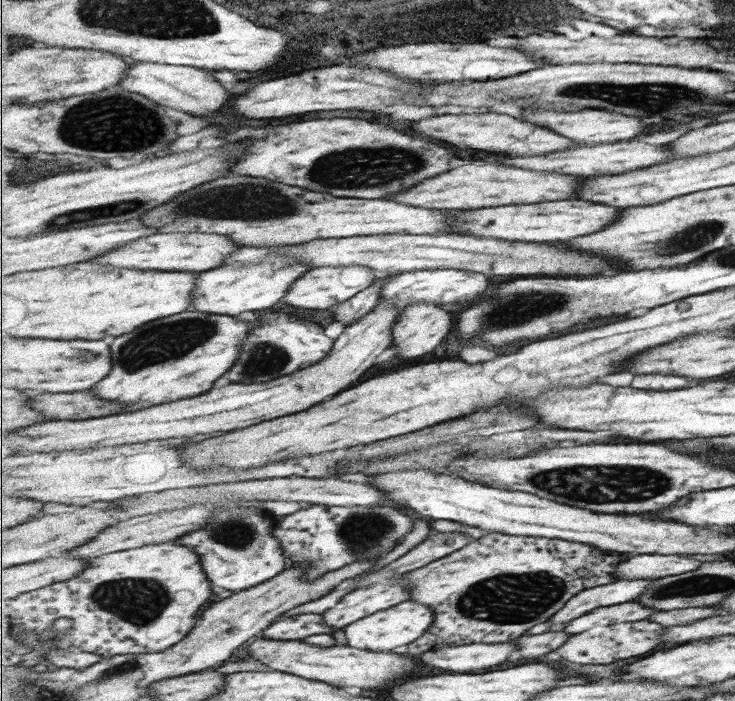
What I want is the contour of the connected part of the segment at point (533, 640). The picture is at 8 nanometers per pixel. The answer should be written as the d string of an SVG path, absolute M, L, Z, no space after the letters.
M563 630L537 635L525 634L518 640L520 648L516 657L536 658L540 661L545 658L545 654L562 648L571 639L571 635Z

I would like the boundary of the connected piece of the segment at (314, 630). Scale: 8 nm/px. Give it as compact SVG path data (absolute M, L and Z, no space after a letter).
M305 613L275 621L265 632L259 634L266 640L299 640L315 634L333 634L333 627L325 623L323 614Z

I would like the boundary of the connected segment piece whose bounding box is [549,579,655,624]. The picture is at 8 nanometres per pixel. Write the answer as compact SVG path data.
M619 579L611 584L583 590L583 593L571 598L555 616L551 616L549 622L551 624L569 623L597 608L629 602L645 594L645 590L653 582L655 579Z

